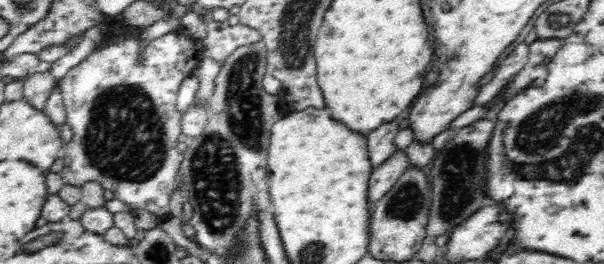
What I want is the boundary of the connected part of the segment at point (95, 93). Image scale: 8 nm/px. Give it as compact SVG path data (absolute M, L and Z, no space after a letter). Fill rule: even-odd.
M136 32L116 45L110 45L106 37L102 47L72 67L58 81L67 113L65 121L72 129L72 139L64 145L61 155L64 163L60 174L66 185L82 188L94 181L104 189L110 189L116 199L133 209L156 213L162 221L170 217L170 196L182 187L179 167L184 154L176 148L181 134L181 112L176 108L176 98L182 81L192 75L202 57L201 43L193 41L194 38L186 34L170 32L142 47Z

